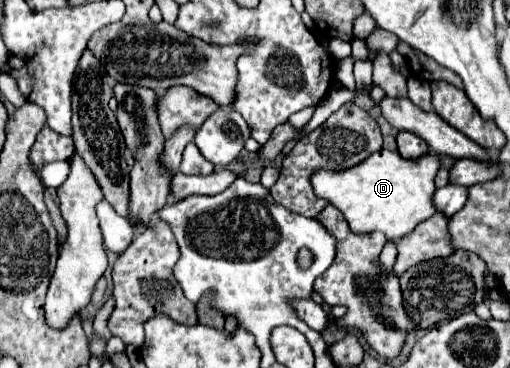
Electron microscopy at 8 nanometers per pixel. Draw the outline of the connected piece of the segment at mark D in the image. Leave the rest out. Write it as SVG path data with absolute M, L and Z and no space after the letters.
M382 148L350 170L316 172L312 176L312 186L316 196L332 202L332 206L336 206L346 216L352 232L368 234L378 230L394 242L436 214L436 206L432 206L432 194L436 192L434 178L438 170L438 154L428 152L418 160L406 160L398 152Z

